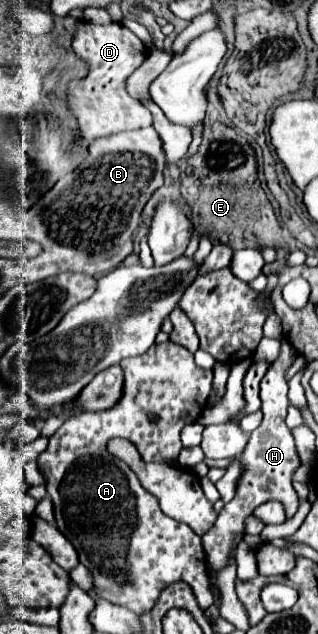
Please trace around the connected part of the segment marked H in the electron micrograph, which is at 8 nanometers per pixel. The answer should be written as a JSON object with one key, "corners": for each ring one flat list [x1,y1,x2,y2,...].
{"corners":[[284,341,278,361,268,367,266,375,260,381,260,399,262,399,264,419,260,423,260,427,252,431,250,441,238,459,242,465,242,475,236,485,236,495,228,505,224,505,224,509,220,511,212,529,202,537,204,551,208,557,208,567,212,571,216,571,216,569,220,569,220,565,224,565,224,557,228,557,232,537,236,533,244,533,244,517,248,517,258,505,262,505,266,501,280,501,286,509,286,517,292,517,298,511,300,501,298,501,296,491,292,489,292,475,300,467,300,459,298,459,292,431,284,423,286,411,288,411,288,383,284,379,284,373,294,359,296,359,296,353,292,353,292,345]]}

